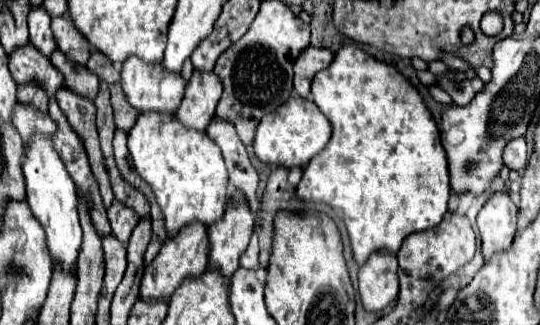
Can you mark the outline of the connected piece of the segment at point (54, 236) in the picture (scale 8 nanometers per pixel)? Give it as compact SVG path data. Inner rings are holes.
M36 135L30 139L26 149L26 161L22 165L26 177L26 201L46 233L46 245L50 257L60 265L62 273L74 273L80 245L82 245L82 227L78 221L78 195L64 163L52 147L50 135Z

